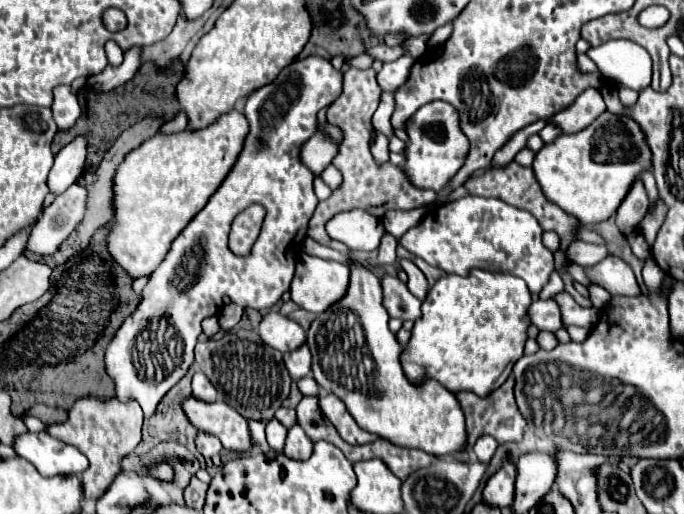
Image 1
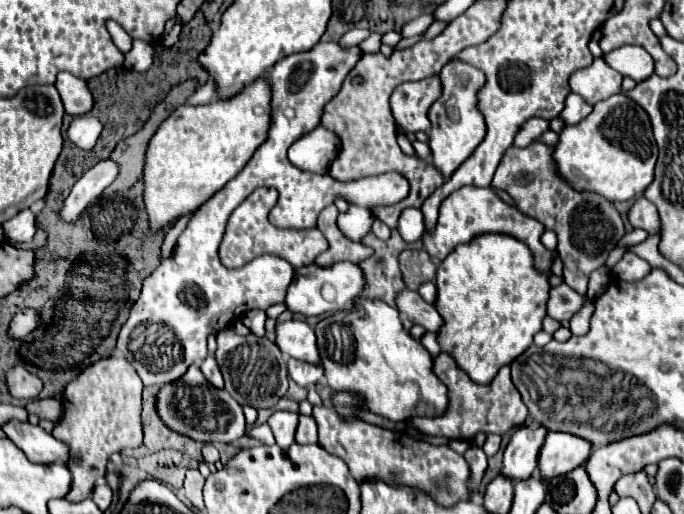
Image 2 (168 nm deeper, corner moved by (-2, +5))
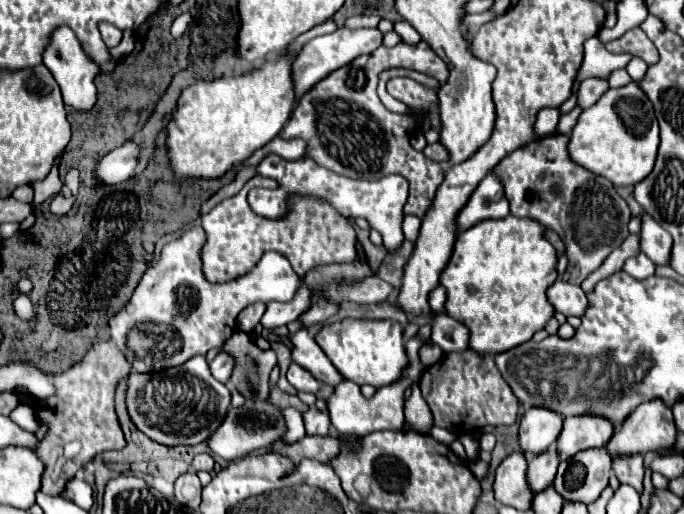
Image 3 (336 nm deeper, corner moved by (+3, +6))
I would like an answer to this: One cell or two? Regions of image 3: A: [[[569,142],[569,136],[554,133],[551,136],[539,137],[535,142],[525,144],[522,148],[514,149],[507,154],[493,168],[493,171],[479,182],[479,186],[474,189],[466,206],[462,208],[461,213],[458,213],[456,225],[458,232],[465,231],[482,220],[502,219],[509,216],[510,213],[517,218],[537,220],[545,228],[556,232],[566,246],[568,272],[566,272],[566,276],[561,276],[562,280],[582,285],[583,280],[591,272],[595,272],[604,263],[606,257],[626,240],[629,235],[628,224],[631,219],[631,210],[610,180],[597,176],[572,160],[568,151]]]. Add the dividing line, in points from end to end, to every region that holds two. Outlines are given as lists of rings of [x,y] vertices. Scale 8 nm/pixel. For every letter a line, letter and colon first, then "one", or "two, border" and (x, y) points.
A: two, border (492, 172), (496, 174), (503, 185), (504, 194), (511, 212)

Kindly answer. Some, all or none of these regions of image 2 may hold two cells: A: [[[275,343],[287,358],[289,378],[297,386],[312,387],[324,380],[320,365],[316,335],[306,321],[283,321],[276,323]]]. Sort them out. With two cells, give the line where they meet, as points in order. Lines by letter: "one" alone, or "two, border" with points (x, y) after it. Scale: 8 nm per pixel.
A: two, border (287, 359), (291, 357), (319, 364)

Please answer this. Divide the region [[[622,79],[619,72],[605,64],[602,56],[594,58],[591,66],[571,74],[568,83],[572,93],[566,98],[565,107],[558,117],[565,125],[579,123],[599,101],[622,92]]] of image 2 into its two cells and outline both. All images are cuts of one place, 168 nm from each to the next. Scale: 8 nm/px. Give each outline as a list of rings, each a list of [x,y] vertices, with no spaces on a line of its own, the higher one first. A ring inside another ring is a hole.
[[[599,56],[594,58],[591,66],[571,74],[568,83],[573,93],[582,97],[588,105],[595,106],[599,101],[621,93],[622,79],[623,76],[608,67],[602,56]]]
[[[572,92],[566,98],[565,107],[561,110],[558,117],[563,119],[565,125],[573,125],[585,119],[591,113],[592,109],[592,105],[588,105],[582,97]]]

